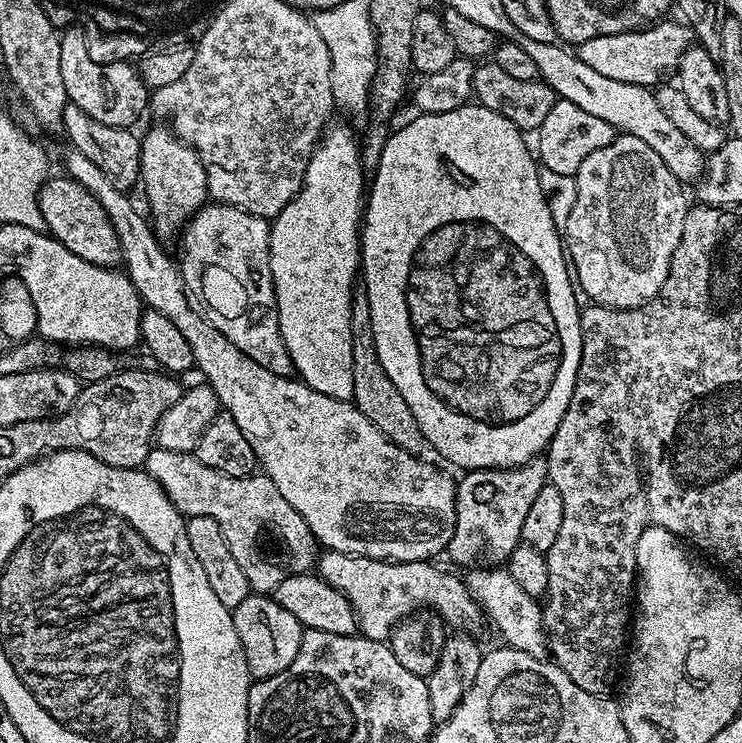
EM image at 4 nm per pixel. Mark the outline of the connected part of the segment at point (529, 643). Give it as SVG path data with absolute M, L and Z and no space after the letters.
M480 566L466 576L466 583L470 594L480 603L480 611L485 617L492 619L494 627L500 631L500 636L507 647L514 650L522 650L522 654L530 654L539 660L545 659L549 655L548 650L548 634L544 631L544 613L541 605L538 603L537 597L526 594L526 590L521 590L518 582L514 582L514 578L510 578L507 567L504 566Z

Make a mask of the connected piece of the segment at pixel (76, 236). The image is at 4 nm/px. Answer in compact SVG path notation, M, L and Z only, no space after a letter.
M69 175L55 176L45 180L40 187L40 209L45 229L55 240L62 242L66 250L78 254L78 258L94 262L94 266L116 268L121 263L120 244L106 211Z

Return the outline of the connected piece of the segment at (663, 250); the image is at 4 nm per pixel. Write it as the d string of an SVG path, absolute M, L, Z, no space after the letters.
M623 133L609 146L594 150L579 166L575 177L578 195L562 232L581 293L585 293L592 304L607 308L637 308L650 302L662 290L674 250L678 250L682 238L682 227L690 207L684 184L670 172L662 152L636 136Z

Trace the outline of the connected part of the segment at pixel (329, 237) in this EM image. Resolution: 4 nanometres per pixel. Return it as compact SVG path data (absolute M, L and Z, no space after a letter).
M335 124L324 129L306 166L298 194L271 221L268 230L270 274L274 282L282 338L299 379L318 390L318 394L351 400L354 374L350 358L350 302L352 287L358 283L358 273L362 268L360 234L362 209L366 203L366 169L360 160L357 133L355 136L346 125Z

